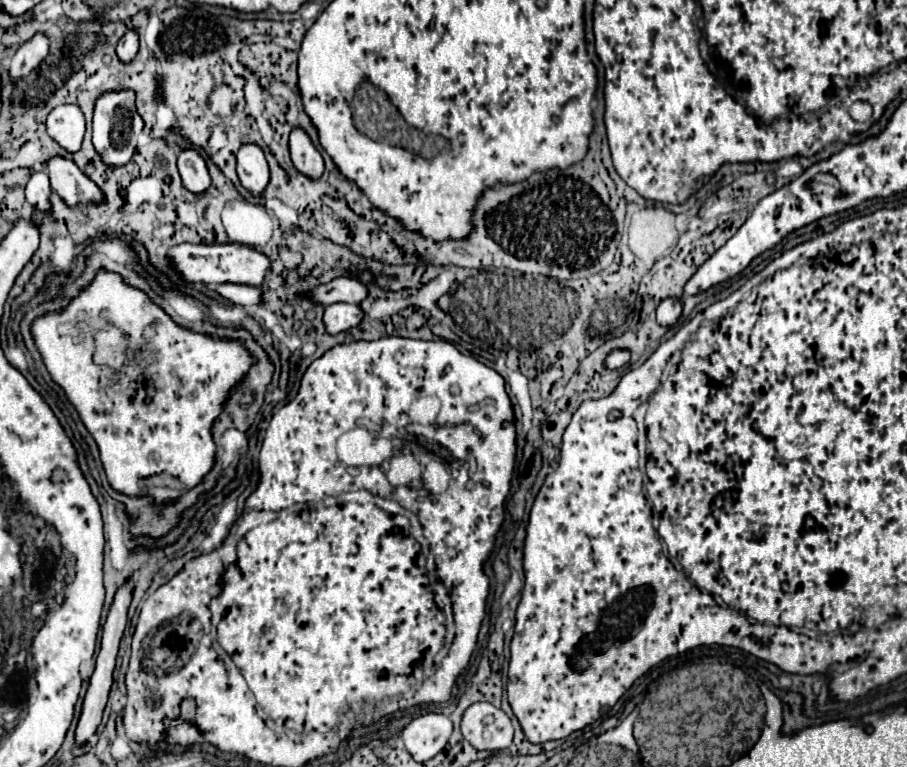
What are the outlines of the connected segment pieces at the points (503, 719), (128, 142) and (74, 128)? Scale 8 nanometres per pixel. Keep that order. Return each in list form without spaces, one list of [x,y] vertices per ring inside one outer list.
[[[476,702],[466,708],[460,724],[462,736],[476,750],[504,750],[512,744],[514,728],[510,718],[490,702]]]
[[[130,88],[120,92],[104,92],[104,96],[96,98],[94,104],[94,124],[92,124],[92,142],[96,152],[102,156],[104,162],[122,166],[126,164],[138,146],[138,136],[144,130],[144,120],[136,112],[136,94]]]
[[[62,104],[56,106],[50,114],[48,114],[48,134],[68,152],[78,152],[82,146],[82,138],[84,138],[84,130],[86,130],[86,122],[84,122],[84,114],[80,112],[80,108],[76,108],[76,104]]]

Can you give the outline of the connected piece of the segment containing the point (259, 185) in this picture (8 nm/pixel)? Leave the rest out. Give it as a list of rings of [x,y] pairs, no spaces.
[[[242,144],[236,154],[236,172],[244,188],[248,188],[252,194],[260,194],[270,178],[268,162],[264,156],[264,150],[258,144]]]

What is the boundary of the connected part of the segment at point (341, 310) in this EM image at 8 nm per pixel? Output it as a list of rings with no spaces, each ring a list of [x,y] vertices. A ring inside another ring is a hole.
[[[338,302],[330,304],[324,310],[324,324],[330,334],[346,332],[354,326],[358,326],[364,318],[364,312],[358,304],[348,304],[348,302]]]

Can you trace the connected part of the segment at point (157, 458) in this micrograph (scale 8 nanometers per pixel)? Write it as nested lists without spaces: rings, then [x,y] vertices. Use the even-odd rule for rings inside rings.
[[[104,268],[98,270],[93,282],[87,288],[82,289],[79,296],[71,300],[61,312],[50,312],[36,319],[31,326],[31,331],[36,348],[42,354],[44,366],[48,368],[52,380],[66,392],[82,424],[86,426],[94,442],[98,444],[100,460],[102,460],[102,466],[106,470],[106,478],[112,490],[126,494],[126,496],[150,496],[154,504],[158,506],[174,504],[180,500],[180,496],[186,490],[192,490],[194,486],[198,486],[204,480],[204,476],[214,468],[216,444],[212,438],[212,426],[222,414],[224,402],[228,402],[228,398],[232,396],[232,390],[244,382],[244,378],[250,374],[252,366],[256,364],[256,358],[250,354],[250,350],[244,346],[242,340],[216,338],[212,334],[192,332],[176,324],[164,310],[160,310],[158,304],[154,304],[146,296],[146,292],[142,292],[136,286],[126,284],[118,272],[110,272]],[[102,310],[108,310],[110,320],[116,326],[120,326],[124,334],[128,332],[128,338],[130,338],[128,342],[130,362],[126,360],[126,366],[120,370],[120,386],[118,384],[106,386],[112,376],[109,366],[92,364],[95,352],[92,340],[80,346],[74,346],[70,338],[61,336],[58,332],[57,321],[60,319],[76,321],[77,315],[82,311],[99,315]],[[148,324],[152,324],[156,330],[156,336],[152,340],[146,340],[143,334],[144,326]],[[152,356],[157,356],[157,362],[151,364],[143,376],[142,367]],[[145,385],[156,391],[156,398],[152,404],[145,403]]]

